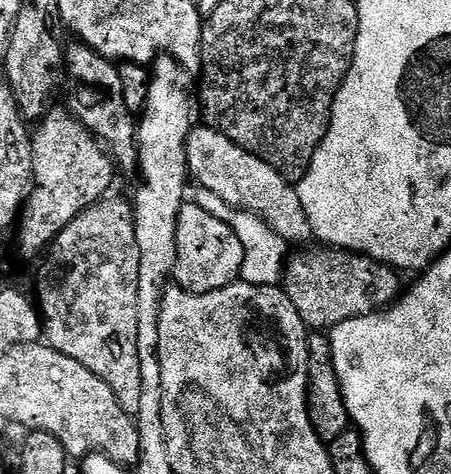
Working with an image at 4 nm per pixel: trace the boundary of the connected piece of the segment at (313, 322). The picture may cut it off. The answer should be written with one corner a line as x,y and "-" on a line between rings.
317,247
311,253
298,251
294,258
291,256
285,262
282,270
280,288
286,298
296,307
300,319
310,331
330,331
335,325
344,323
348,319
363,317
369,313
386,308
387,305
398,300
399,274
391,266
384,265
380,261
374,261
370,257
364,257
360,253
348,253
345,249
332,249
329,247

